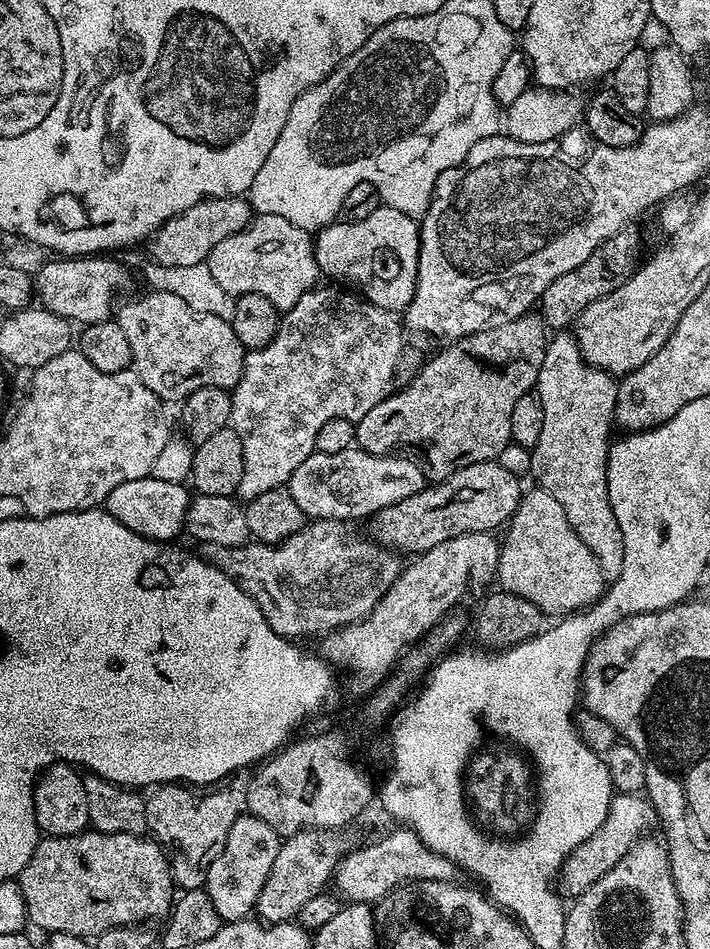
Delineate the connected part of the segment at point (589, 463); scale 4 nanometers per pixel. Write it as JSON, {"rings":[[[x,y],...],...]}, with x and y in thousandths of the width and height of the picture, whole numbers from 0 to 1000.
{"rings":[[[783,352],[770,359],[763,384],[758,390],[758,398],[752,410],[761,418],[763,436],[763,457],[758,457],[758,466],[748,472],[748,501],[755,501],[754,509],[769,515],[792,533],[808,563],[825,571],[825,575],[842,588],[842,596],[848,596],[852,612],[861,613],[876,605],[876,588],[879,587],[879,564],[870,554],[870,546],[865,546],[865,537],[859,533],[856,519],[856,454],[865,451],[863,443],[868,432],[869,397],[838,388],[823,380],[817,372],[817,362],[810,353]]]}

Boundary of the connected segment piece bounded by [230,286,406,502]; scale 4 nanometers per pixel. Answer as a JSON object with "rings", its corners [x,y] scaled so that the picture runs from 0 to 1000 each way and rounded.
{"rings":[[[446,301],[439,307],[425,310],[425,314],[420,314],[420,318],[414,318],[414,322],[396,332],[394,342],[386,356],[375,365],[345,370],[344,389],[338,395],[338,400],[324,413],[327,418],[324,449],[332,454],[335,462],[341,462],[341,508],[335,508],[335,516],[332,517],[332,523],[339,528],[348,529],[363,525],[363,521],[369,521],[375,516],[400,514],[414,499],[414,495],[420,495],[420,491],[425,491],[425,487],[431,487],[434,479],[445,475],[448,453],[454,453],[454,448],[465,445],[465,440],[487,440],[497,445],[508,443],[520,432],[527,432],[527,428],[532,428],[532,424],[538,424],[542,417],[554,412],[552,399],[558,396],[558,387],[563,384],[563,373],[569,369],[569,354],[572,355],[565,338],[542,325],[527,322],[520,316],[511,315],[494,307],[490,307],[492,309],[483,308],[479,305],[483,302],[468,302],[473,303]]]}

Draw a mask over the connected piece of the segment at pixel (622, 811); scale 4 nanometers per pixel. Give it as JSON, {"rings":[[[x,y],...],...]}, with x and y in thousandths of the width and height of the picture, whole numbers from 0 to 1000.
{"rings":[[[901,837],[863,838],[854,862],[848,870],[825,887],[820,887],[794,906],[786,920],[786,940],[790,945],[810,946],[818,944],[854,917],[865,914],[875,904],[890,894],[897,885],[908,880],[907,877],[917,868],[925,867],[924,856],[918,846]]]}

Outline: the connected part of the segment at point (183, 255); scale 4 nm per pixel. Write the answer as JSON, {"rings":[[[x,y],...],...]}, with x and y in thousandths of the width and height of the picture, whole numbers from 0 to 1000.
{"rings":[[[289,208],[256,226],[237,231],[224,243],[215,246],[208,257],[213,273],[239,280],[269,280],[290,276],[301,259],[307,259],[324,247],[338,246],[348,240],[356,228],[354,214],[345,208]]]}

